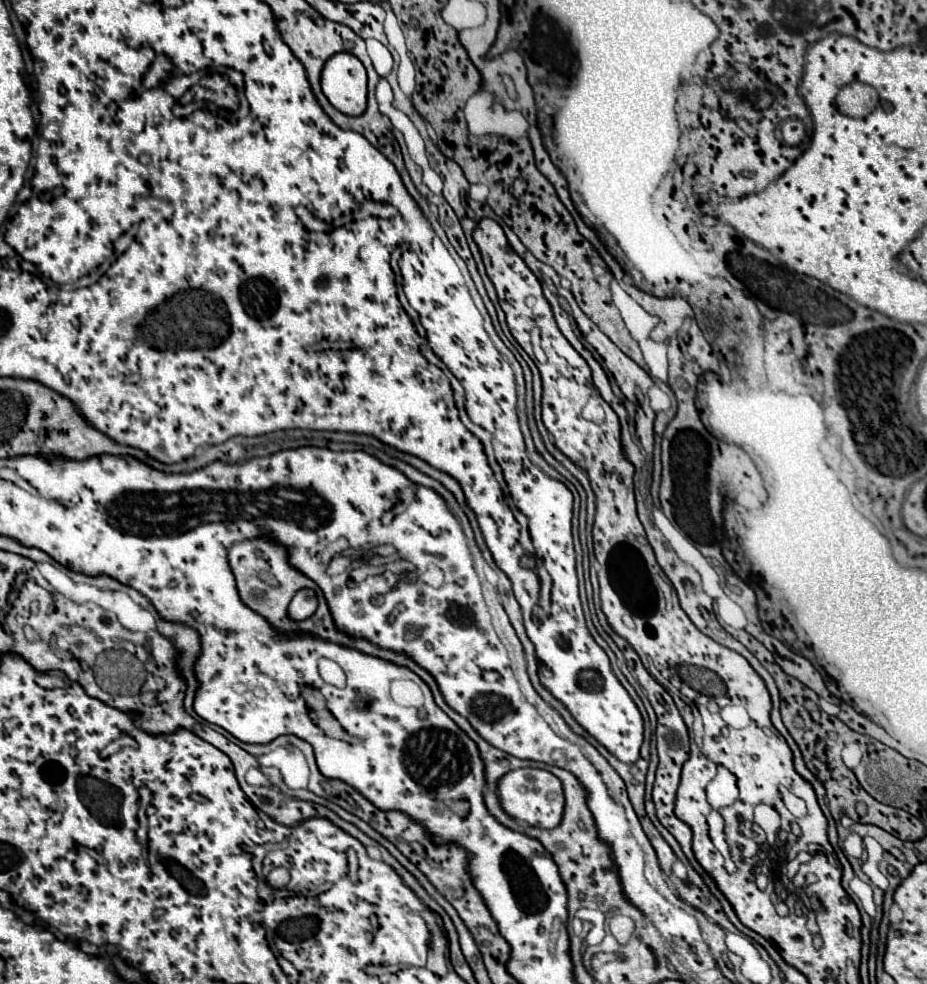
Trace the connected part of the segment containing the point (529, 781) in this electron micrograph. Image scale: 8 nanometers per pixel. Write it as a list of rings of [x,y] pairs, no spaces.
[[[521,768],[505,774],[499,784],[499,796],[505,812],[515,820],[523,820],[537,828],[557,828],[561,824],[563,808],[565,808],[565,794],[561,780],[541,768]]]

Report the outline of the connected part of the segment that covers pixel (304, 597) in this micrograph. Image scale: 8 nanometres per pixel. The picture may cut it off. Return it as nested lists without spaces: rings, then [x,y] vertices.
[[[301,590],[289,604],[289,616],[293,620],[305,620],[317,610],[317,594],[313,590]]]

